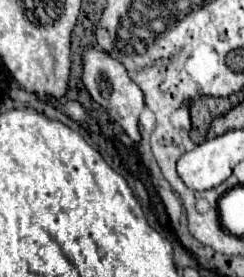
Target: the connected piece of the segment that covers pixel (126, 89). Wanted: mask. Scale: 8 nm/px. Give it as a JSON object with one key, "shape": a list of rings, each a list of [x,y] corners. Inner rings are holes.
{"shape":[[[87,48],[83,54],[83,84],[89,90],[91,98],[125,130],[125,134],[133,140],[133,144],[139,144],[141,142],[139,114],[145,110],[145,96],[141,88],[129,78],[123,64],[113,60],[107,52]]]}

